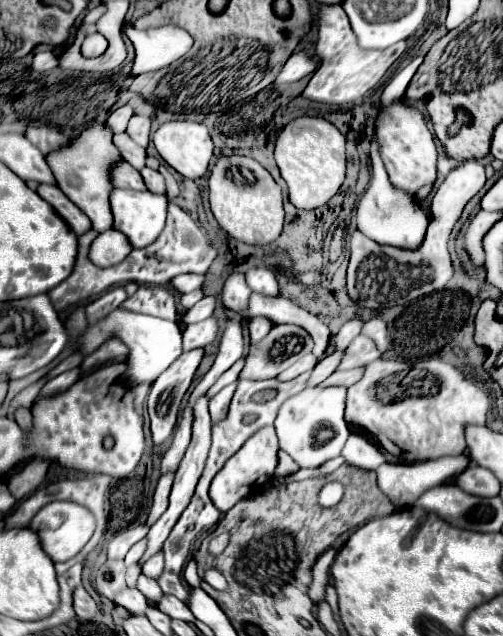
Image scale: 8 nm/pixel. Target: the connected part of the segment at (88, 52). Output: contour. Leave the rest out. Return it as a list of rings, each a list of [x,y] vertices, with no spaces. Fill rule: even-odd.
[[[93,33],[93,35],[85,37],[85,41],[81,45],[83,57],[99,57],[101,53],[105,53],[105,49],[107,49],[107,39],[99,33]]]

